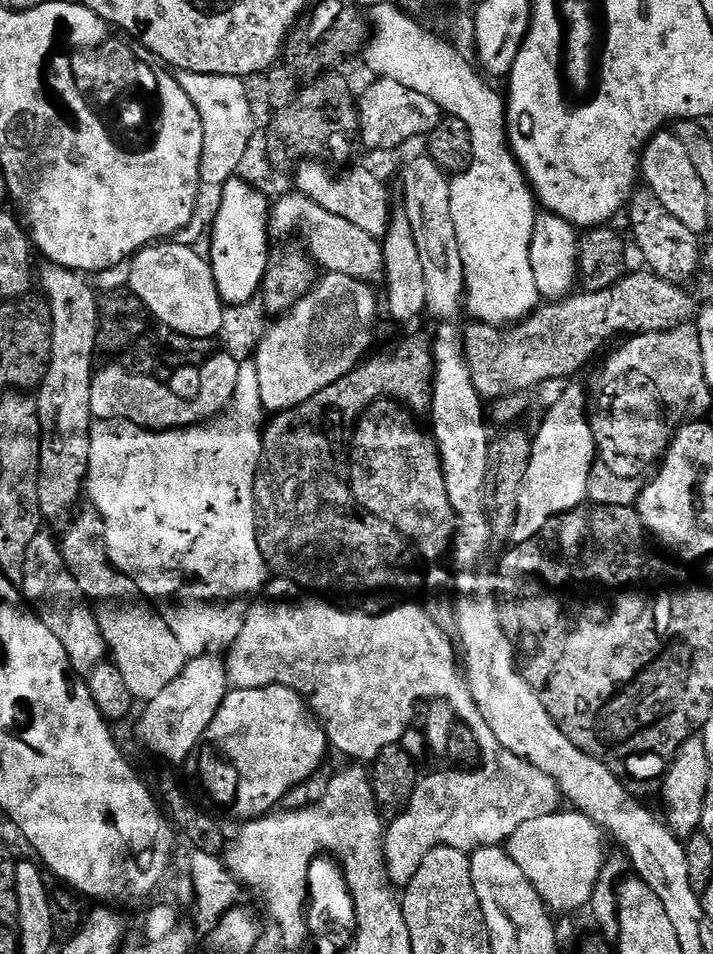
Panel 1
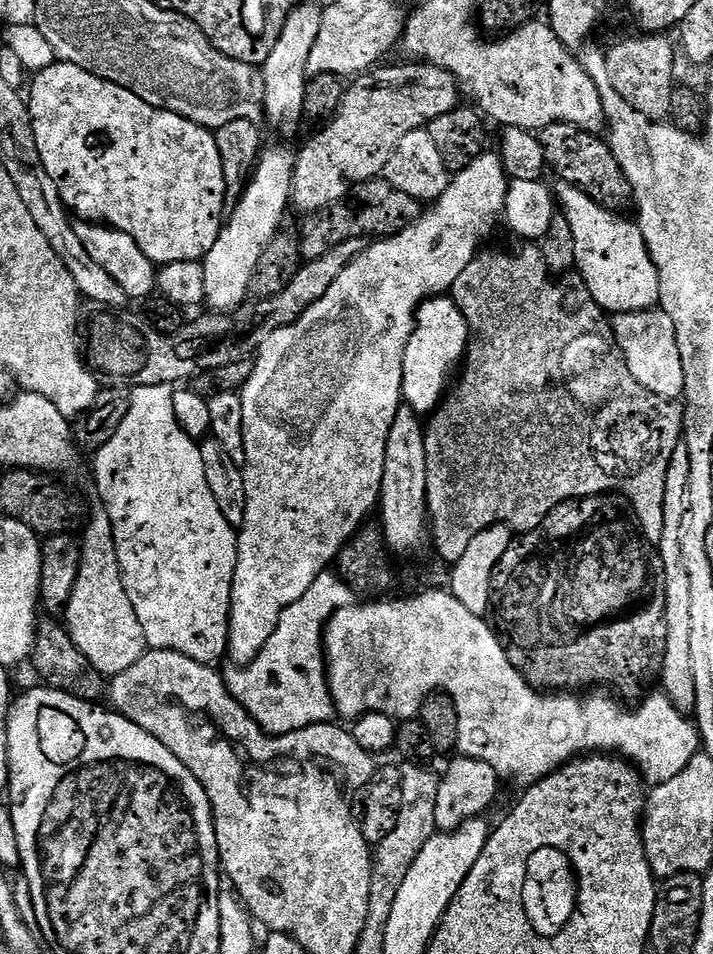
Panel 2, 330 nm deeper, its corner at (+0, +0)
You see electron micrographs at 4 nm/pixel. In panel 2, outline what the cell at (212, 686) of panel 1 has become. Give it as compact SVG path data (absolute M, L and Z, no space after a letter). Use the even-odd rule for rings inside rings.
M485 151L483 156L479 156L475 162L469 164L467 168L459 169L453 175L450 186L440 195L440 199L431 205L432 208L423 213L419 220L412 223L409 228L402 230L398 236L377 239L365 247L364 253L314 302L305 310L296 321L287 324L284 328L274 330L270 338L260 347L258 355L255 357L256 369L254 374L245 382L242 389L242 412L244 414L244 450L243 459L248 459L248 464L244 468L246 478L246 492L248 494L248 506L244 511L244 523L238 532L240 546L238 550L238 562L236 563L236 574L232 583L232 622L228 627L228 650L231 659L236 659L237 665L243 666L251 662L257 654L270 642L270 636L274 630L278 630L278 622L282 614L314 582L318 577L329 571L328 564L339 557L340 552L348 545L348 541L365 527L368 515L377 511L380 503L380 494L383 491L382 480L386 470L386 458L388 439L394 426L394 420L398 410L402 407L402 393L404 390L404 363L406 362L407 346L412 337L412 332L416 328L416 309L421 303L433 296L447 293L456 288L458 278L462 278L462 270L470 266L470 262L481 251L484 239L492 232L492 227L496 224L496 219L505 215L508 207L508 188L510 185L510 175L505 167L499 151Z

